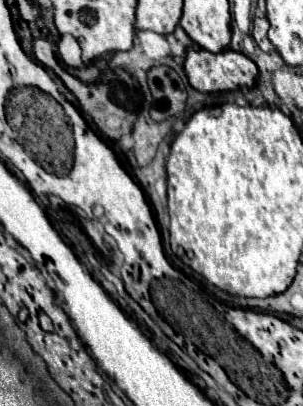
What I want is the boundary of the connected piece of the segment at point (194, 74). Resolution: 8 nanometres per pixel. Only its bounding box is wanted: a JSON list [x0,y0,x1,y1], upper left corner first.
[185,47,259,93]

